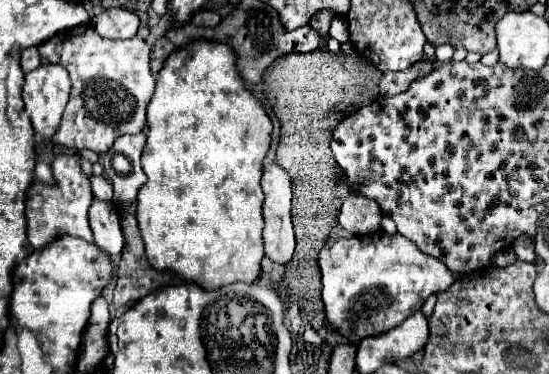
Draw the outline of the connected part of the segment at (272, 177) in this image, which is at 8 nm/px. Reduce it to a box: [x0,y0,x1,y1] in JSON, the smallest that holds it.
[262,163,294,265]

